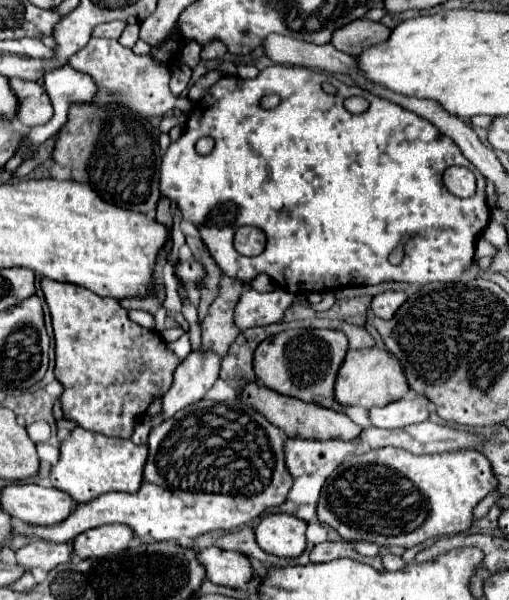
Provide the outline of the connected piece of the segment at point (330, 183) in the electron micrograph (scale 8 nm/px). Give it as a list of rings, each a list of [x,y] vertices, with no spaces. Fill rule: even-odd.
[[[274,64],[270,68],[264,68],[256,78],[252,80],[242,80],[238,76],[222,76],[206,94],[204,98],[200,98],[198,102],[194,102],[194,108],[192,108],[192,114],[188,114],[188,122],[184,126],[184,134],[170,144],[170,148],[166,150],[166,154],[162,156],[162,162],[160,162],[160,194],[166,196],[168,200],[176,202],[178,208],[182,210],[184,214],[184,220],[190,220],[198,230],[200,230],[200,236],[206,244],[206,248],[210,250],[212,258],[216,260],[216,264],[220,266],[220,270],[242,282],[244,286],[250,286],[250,282],[258,276],[258,274],[268,274],[272,278],[272,282],[276,282],[276,286],[280,286],[282,290],[290,292],[290,294],[296,294],[296,296],[302,296],[302,294],[308,294],[308,292],[326,292],[330,288],[346,288],[346,286],[366,286],[366,284],[380,284],[380,282],[408,282],[408,284],[428,284],[428,282],[456,282],[460,280],[460,276],[474,264],[474,242],[476,238],[482,234],[484,226],[488,224],[490,220],[490,212],[488,212],[488,206],[486,206],[486,192],[484,192],[484,184],[486,184],[486,178],[474,168],[470,166],[470,160],[466,160],[458,146],[454,144],[452,138],[444,136],[438,132],[438,128],[420,118],[418,114],[386,100],[386,98],[380,98],[356,84],[344,84],[340,82],[338,78],[334,78],[332,74],[326,74],[326,72],[318,72],[318,70],[310,70],[310,68],[302,68],[302,66],[284,66],[284,64]],[[324,82],[330,82],[332,86],[336,86],[338,94],[336,96],[330,96],[322,90],[322,84]],[[268,94],[278,94],[280,96],[280,104],[276,108],[272,108],[272,112],[268,112],[266,108],[260,106],[260,100]],[[346,96],[364,96],[368,102],[370,102],[370,108],[364,112],[364,114],[350,114],[346,108],[344,108],[344,98]],[[202,136],[212,136],[216,140],[216,146],[214,150],[208,154],[208,156],[202,156],[196,152],[196,142],[202,138]],[[448,166],[466,166],[474,172],[476,176],[476,194],[470,196],[470,198],[458,198],[454,194],[450,194],[446,190],[446,186],[442,184],[442,174]],[[240,226],[256,226],[256,228],[262,228],[268,242],[266,242],[266,250],[260,254],[260,256],[254,256],[254,258],[246,258],[242,254],[236,252],[232,240],[234,240],[234,232],[236,228]],[[398,244],[404,244],[404,260],[402,264],[398,266],[392,266],[388,256],[390,252],[398,246]]]

